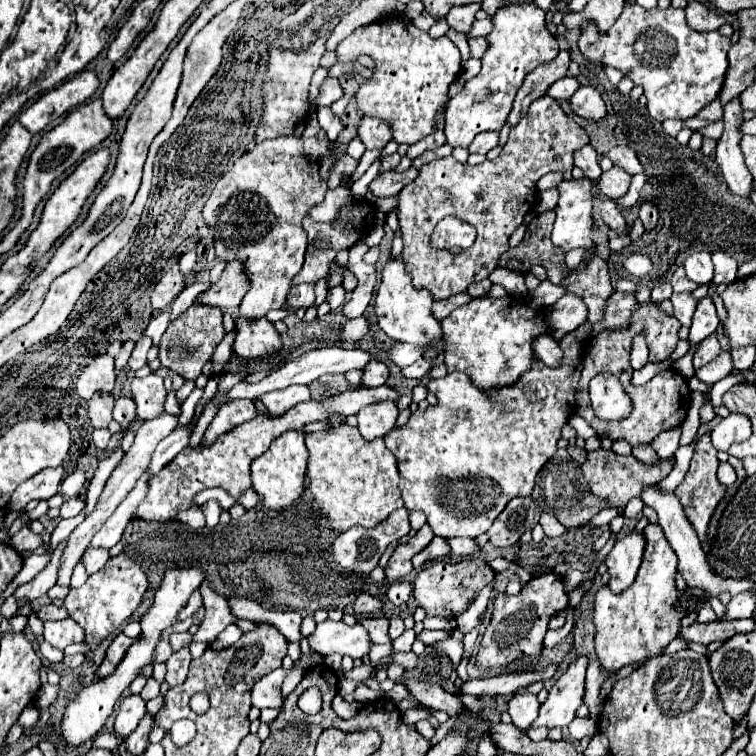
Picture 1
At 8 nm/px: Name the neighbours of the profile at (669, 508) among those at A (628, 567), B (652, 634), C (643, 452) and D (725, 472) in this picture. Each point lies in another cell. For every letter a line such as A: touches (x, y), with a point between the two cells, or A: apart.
A: apart
B: touches (669, 544)
C: apart
D: apart

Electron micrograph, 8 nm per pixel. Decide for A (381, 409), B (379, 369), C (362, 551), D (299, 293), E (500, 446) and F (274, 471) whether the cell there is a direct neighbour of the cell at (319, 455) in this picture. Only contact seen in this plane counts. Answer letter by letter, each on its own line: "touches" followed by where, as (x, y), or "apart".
A: touches (365, 438)
B: apart
C: touches (374, 525)
D: apart
E: touches (397, 470)
F: touches (307, 460)

